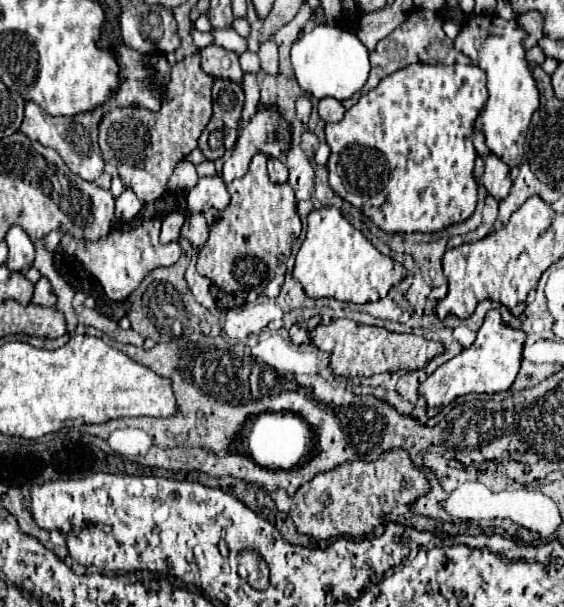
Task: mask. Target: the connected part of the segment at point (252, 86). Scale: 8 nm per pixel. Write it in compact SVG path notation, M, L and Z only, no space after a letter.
M244 73L242 89L244 89L244 95L246 95L244 111L242 111L242 121L248 121L250 115L254 113L254 109L260 103L260 87L258 87L258 81L256 81L256 75L254 73Z

